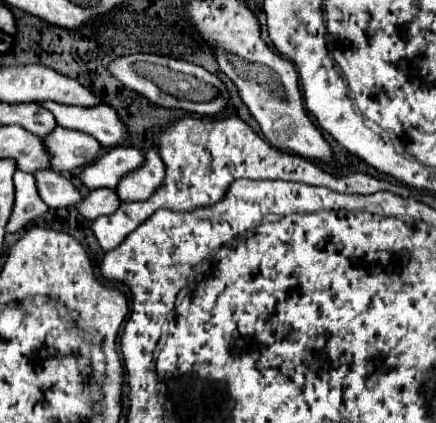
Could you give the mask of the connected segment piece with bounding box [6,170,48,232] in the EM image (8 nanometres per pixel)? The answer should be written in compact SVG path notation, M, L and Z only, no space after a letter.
M18 170L14 174L14 186L16 186L16 202L14 202L14 210L8 220L6 232L18 232L28 222L42 216L48 210L48 206L38 196L36 180L32 174Z

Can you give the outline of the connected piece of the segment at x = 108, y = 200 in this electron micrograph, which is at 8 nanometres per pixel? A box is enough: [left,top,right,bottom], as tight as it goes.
[78,190,120,220]

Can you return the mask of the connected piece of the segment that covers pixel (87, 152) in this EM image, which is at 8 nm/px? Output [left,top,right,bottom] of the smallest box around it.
[42,126,102,172]

